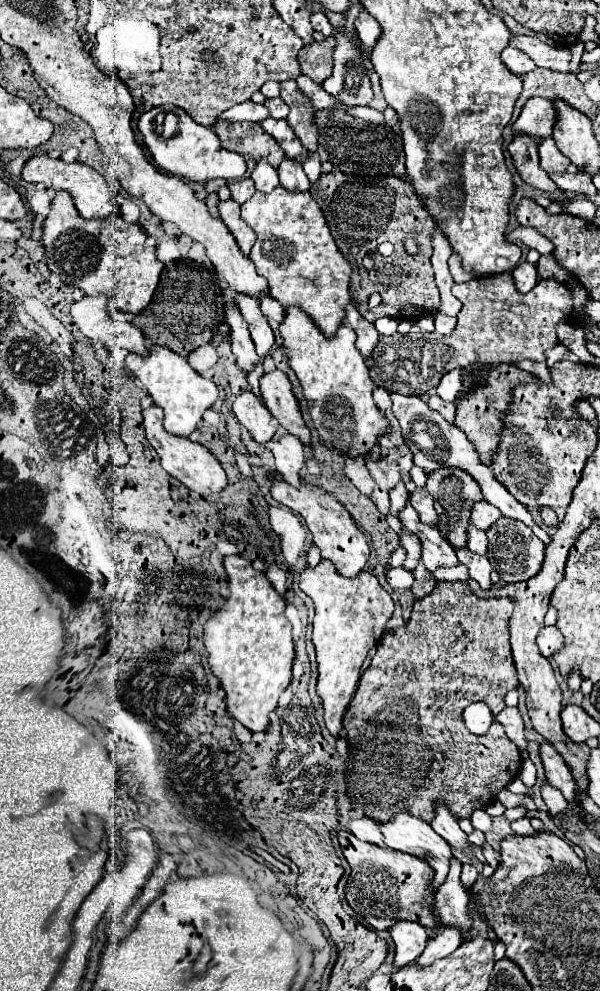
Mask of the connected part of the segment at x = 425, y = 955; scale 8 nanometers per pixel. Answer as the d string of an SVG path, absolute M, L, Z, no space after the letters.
M441 927L437 931L435 937L431 937L427 941L425 951L421 953L421 957L417 959L417 965L421 967L429 967L439 959L445 959L447 955L451 955L455 951L455 947L461 945L461 935L459 931L451 931L449 927Z

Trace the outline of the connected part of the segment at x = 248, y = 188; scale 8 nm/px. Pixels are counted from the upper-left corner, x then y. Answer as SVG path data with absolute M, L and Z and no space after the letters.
M237 179L237 181L231 181L229 183L229 189L231 189L231 197L237 203L245 203L257 191L255 185L253 185L253 179Z

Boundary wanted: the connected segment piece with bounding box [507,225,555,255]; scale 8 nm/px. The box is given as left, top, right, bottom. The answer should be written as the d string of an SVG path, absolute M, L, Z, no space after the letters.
M517 227L515 231L511 231L509 235L507 235L507 239L509 241L523 241L527 247L531 247L531 249L537 249L541 255L547 255L549 251L553 251L555 247L553 247L553 243L549 241L549 239L545 239L537 229L533 229L533 227Z

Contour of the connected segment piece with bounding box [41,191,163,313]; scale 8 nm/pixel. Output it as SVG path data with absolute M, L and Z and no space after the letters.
M57 191L43 225L41 241L51 273L59 275L65 283L81 287L87 295L107 295L109 305L121 311L141 313L149 305L163 263L155 255L155 243L139 223L127 223L123 215L87 221L75 211L71 195Z

